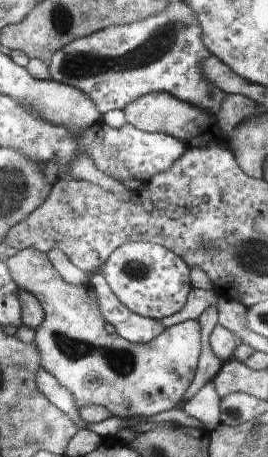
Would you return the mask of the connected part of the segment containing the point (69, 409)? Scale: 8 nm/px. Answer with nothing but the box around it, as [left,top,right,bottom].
[37,367,88,430]

